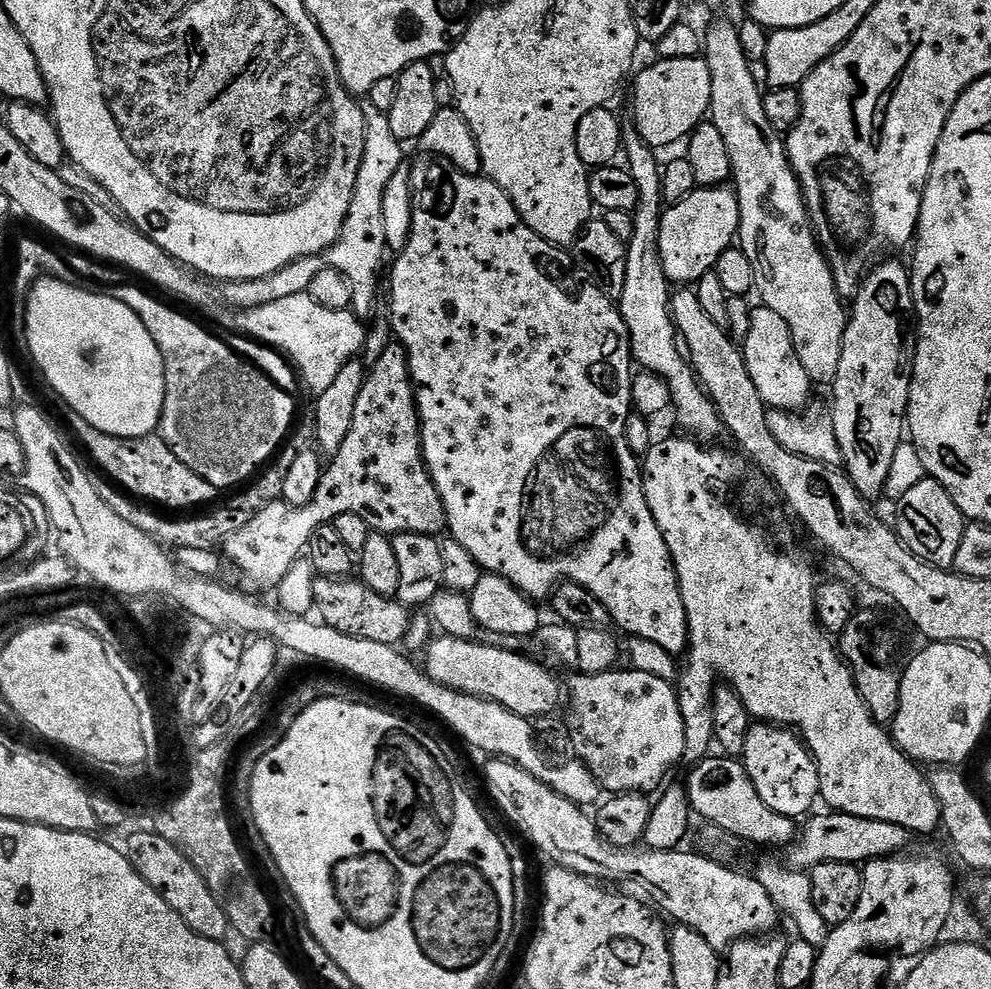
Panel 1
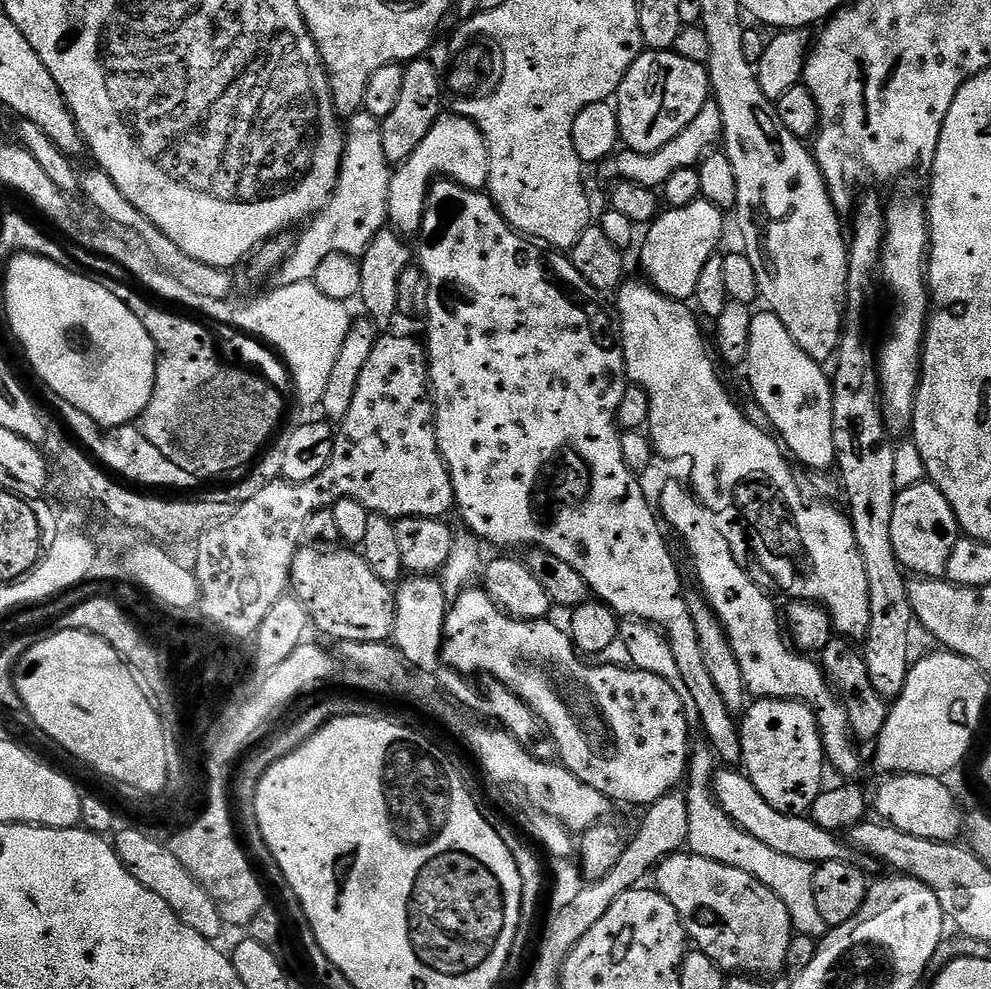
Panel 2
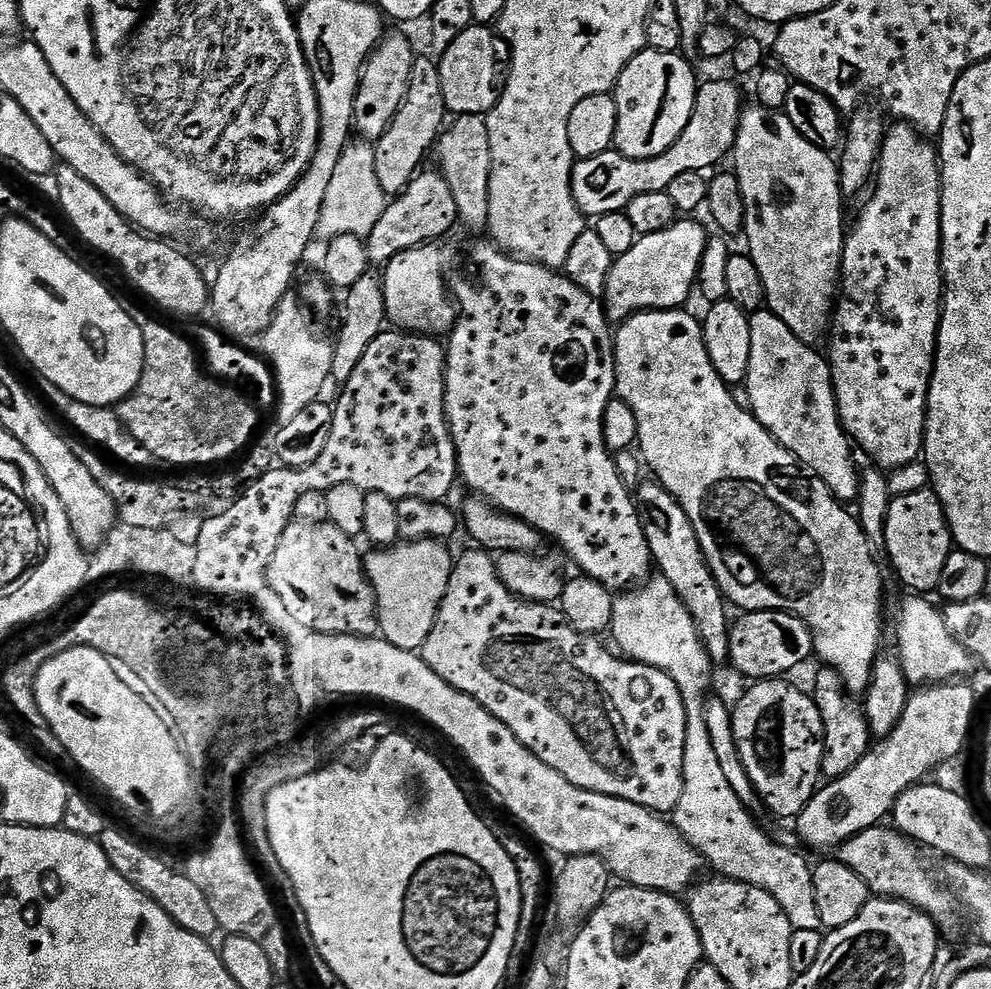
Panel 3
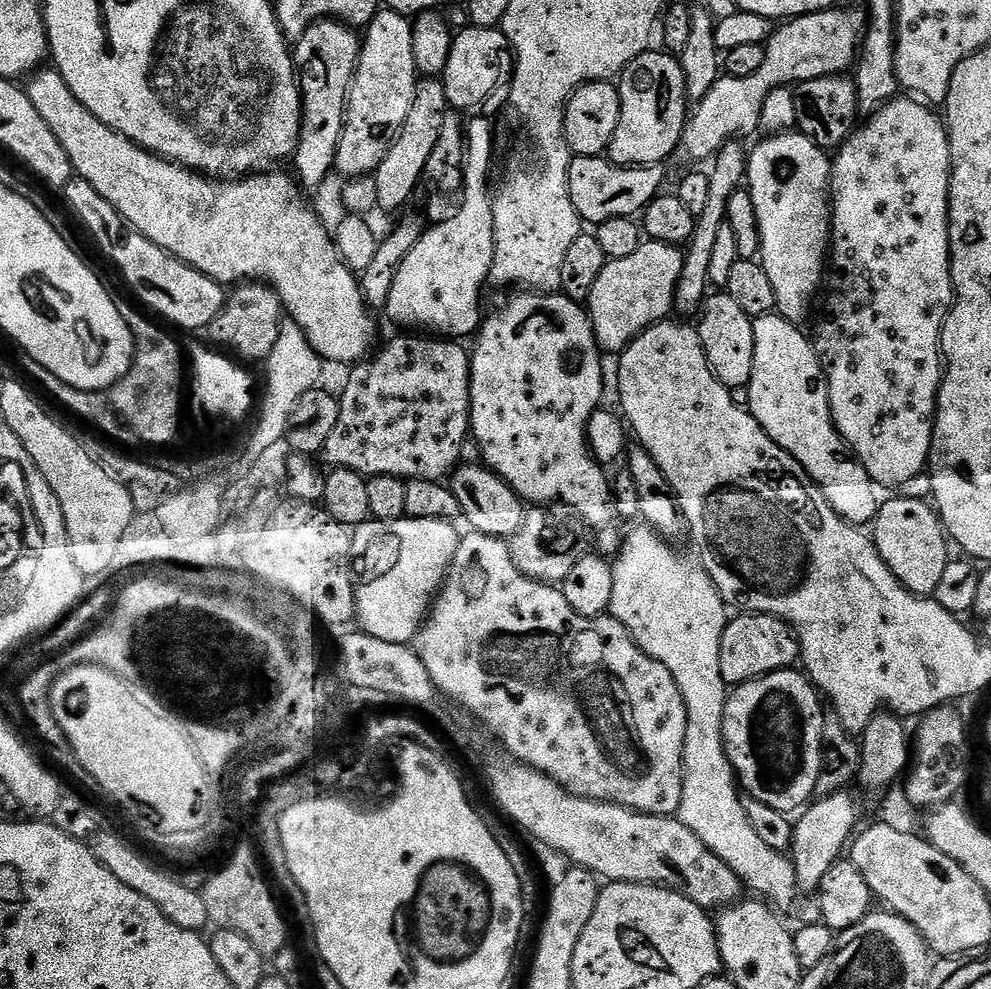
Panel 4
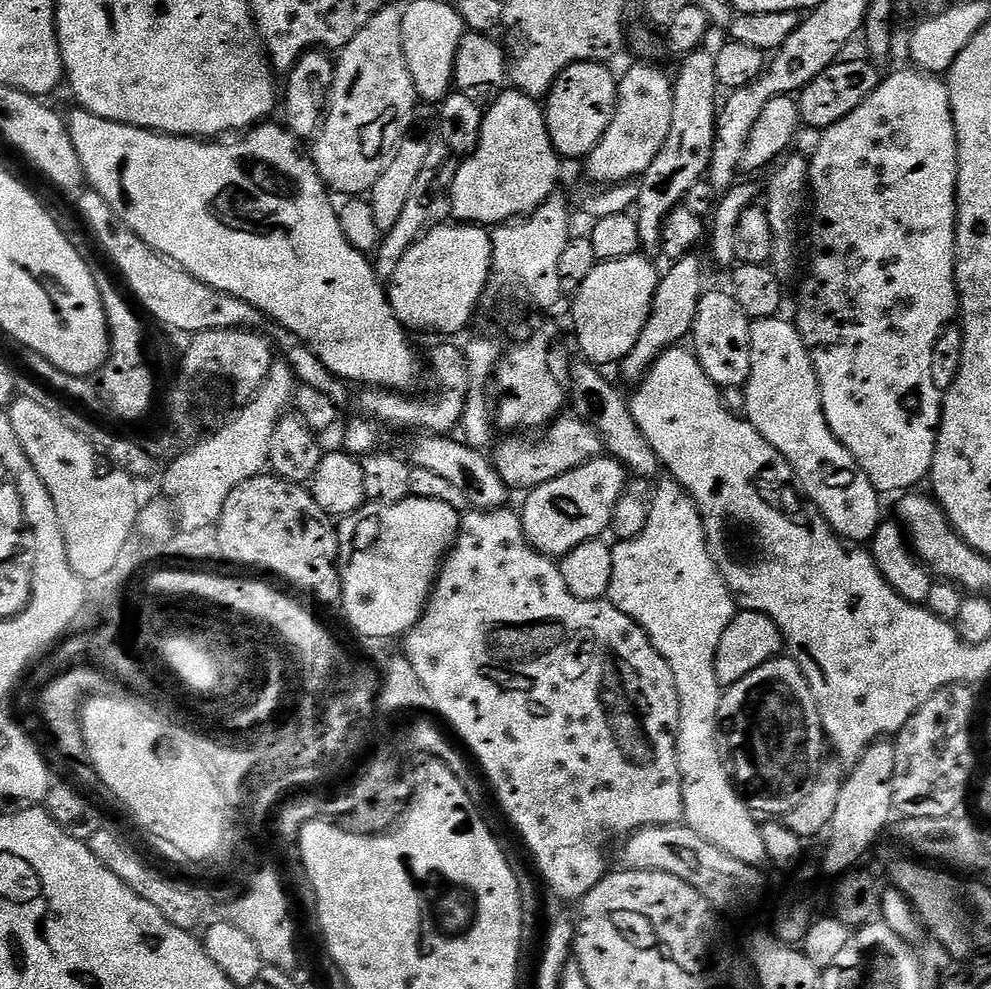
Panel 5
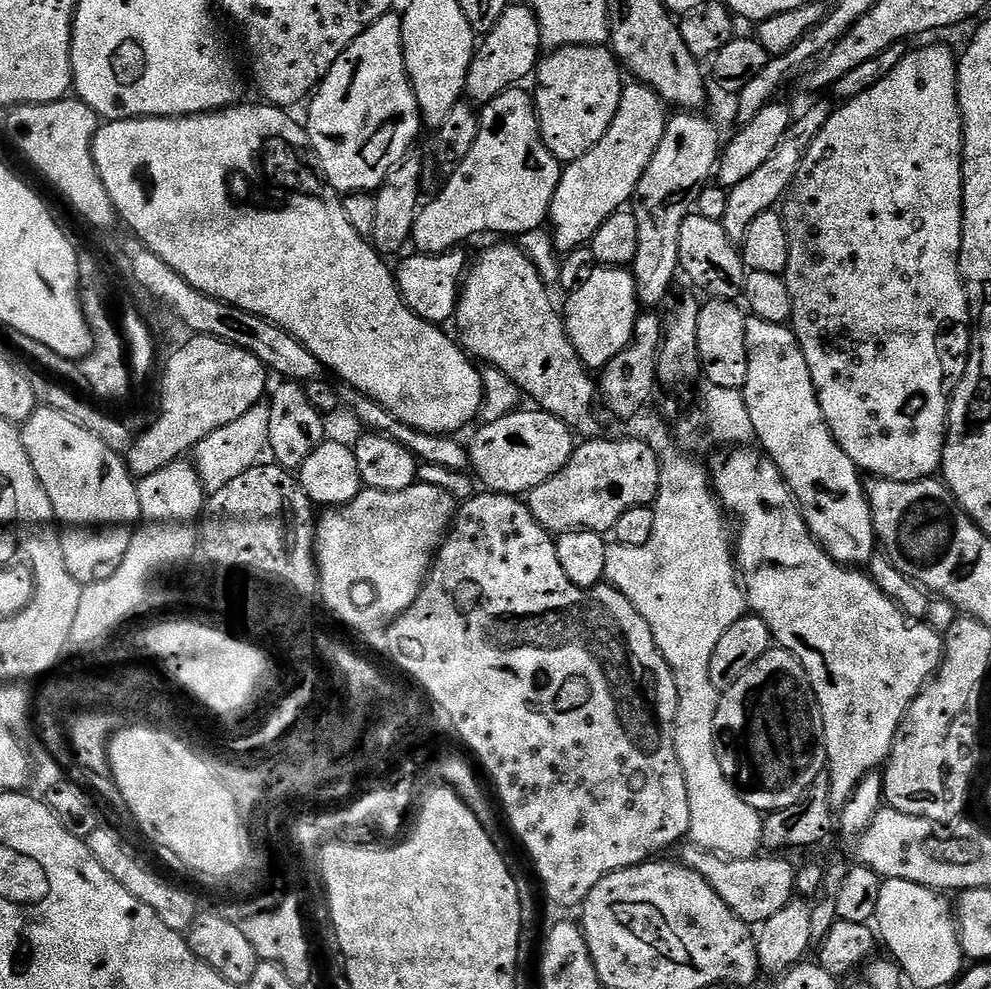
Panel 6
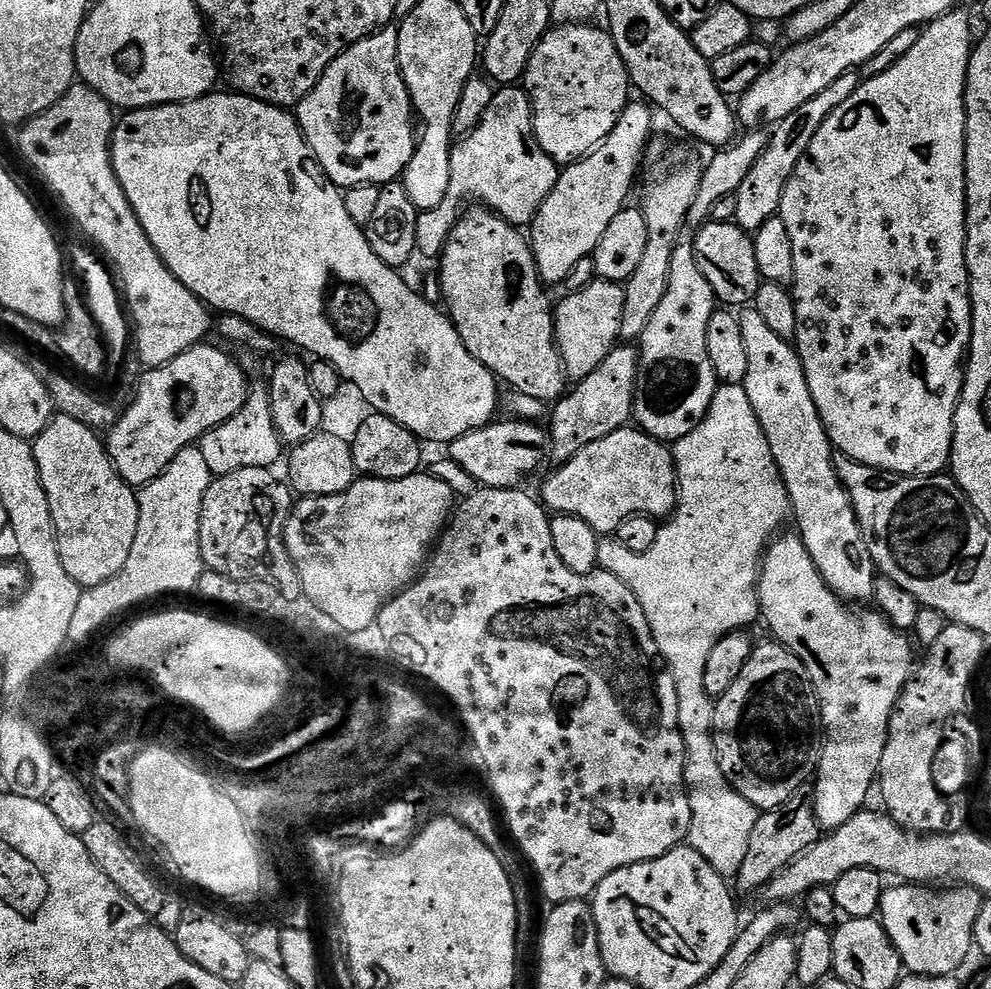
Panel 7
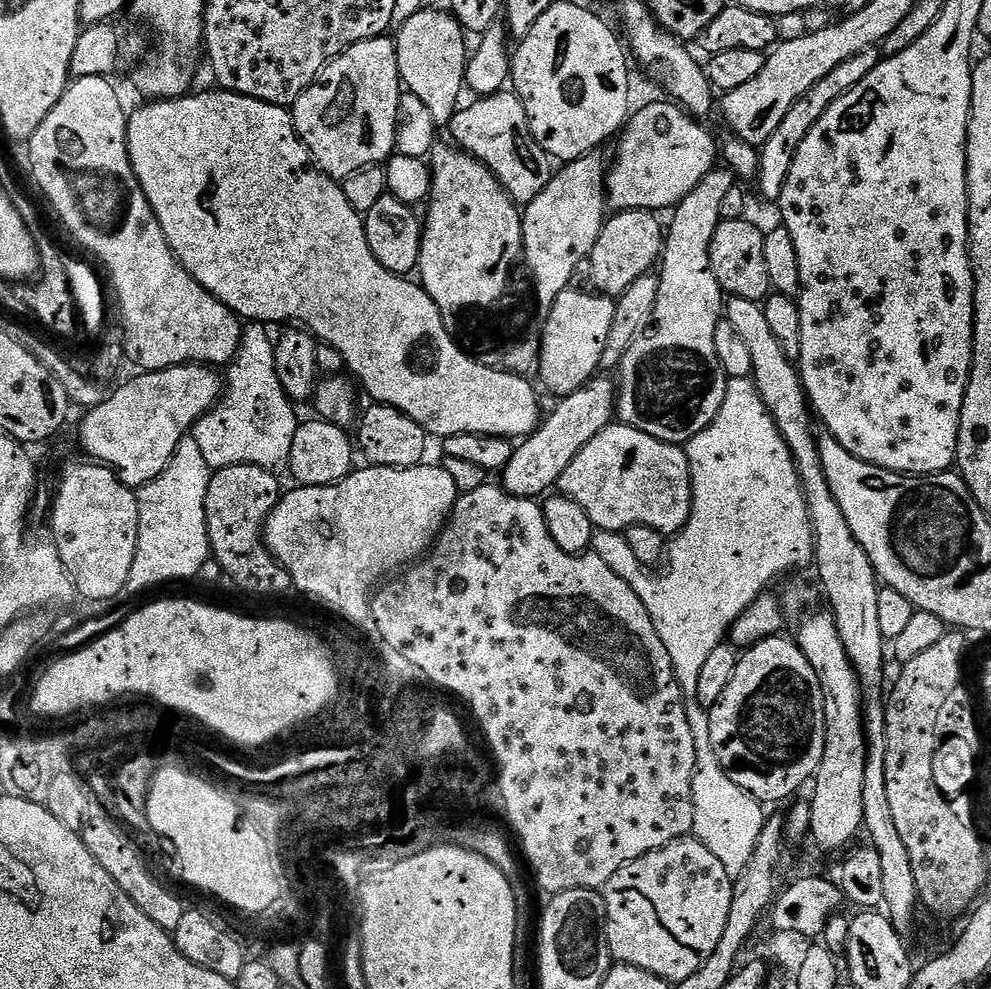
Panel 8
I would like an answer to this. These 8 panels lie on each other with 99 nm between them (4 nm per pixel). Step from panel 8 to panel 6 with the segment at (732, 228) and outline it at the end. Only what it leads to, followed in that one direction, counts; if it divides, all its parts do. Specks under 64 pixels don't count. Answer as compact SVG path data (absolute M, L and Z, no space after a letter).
M690 215L682 222L682 234L678 237L680 272L688 275L702 291L717 300L739 301L744 294L744 283L749 271L744 267L741 249L728 237L721 222Z

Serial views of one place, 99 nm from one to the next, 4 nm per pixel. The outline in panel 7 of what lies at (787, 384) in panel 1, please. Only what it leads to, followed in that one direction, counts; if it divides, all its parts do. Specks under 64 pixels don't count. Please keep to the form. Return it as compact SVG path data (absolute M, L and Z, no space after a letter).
M745 307L739 313L739 317L742 322L742 338L746 341L746 355L750 357L750 370L746 370L744 389L746 395L750 397L750 406L754 406L754 414L766 434L766 442L770 442L774 462L788 491L794 524L796 520L795 531L806 546L806 550L810 550L810 558L814 558L814 566L818 566L818 574L822 574L826 586L830 586L833 594L845 602L871 601L872 591L878 579L878 569L870 558L870 550L858 526L858 518L850 494L842 486L836 473L834 449L828 441L824 423L818 414L818 406L814 406L814 398L806 382L800 355L789 341L778 338L778 334L774 334L774 330L766 326L766 322L757 314L755 307Z

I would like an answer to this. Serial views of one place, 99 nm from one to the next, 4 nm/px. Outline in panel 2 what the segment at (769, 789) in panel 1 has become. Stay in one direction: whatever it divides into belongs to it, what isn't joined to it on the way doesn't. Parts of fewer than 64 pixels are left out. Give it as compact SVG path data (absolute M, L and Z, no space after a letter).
M756 698L745 707L739 726L742 768L750 782L754 782L758 794L762 794L774 810L787 816L811 813L812 804L820 797L820 783L826 769L815 712L798 700Z

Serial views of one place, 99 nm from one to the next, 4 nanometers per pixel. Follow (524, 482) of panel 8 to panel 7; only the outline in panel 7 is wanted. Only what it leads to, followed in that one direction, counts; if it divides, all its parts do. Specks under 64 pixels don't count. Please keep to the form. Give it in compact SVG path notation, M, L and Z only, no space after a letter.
M621 343L612 348L606 358L602 358L602 366L598 366L594 374L579 381L573 387L576 388L573 392L571 389L555 401L552 429L547 429L546 436L550 441L551 459L553 456L557 465L574 458L574 454L590 446L590 442L598 442L598 438L606 438L606 434L614 434L620 428L629 427L633 419L632 407L636 397L639 361L639 351L631 343Z

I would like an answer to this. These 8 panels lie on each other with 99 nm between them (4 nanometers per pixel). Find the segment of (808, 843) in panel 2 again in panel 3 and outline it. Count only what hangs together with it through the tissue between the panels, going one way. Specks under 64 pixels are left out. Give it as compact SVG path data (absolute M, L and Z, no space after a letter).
M884 827L867 828L841 844L838 858L843 864L850 866L850 870L854 870L854 874L858 874L862 882L866 882L873 897L891 898L914 906L940 926L954 923L956 912L958 913L956 897L937 877L937 881L932 877L931 870L924 865L924 860L920 857L921 849L913 841L895 827Z

